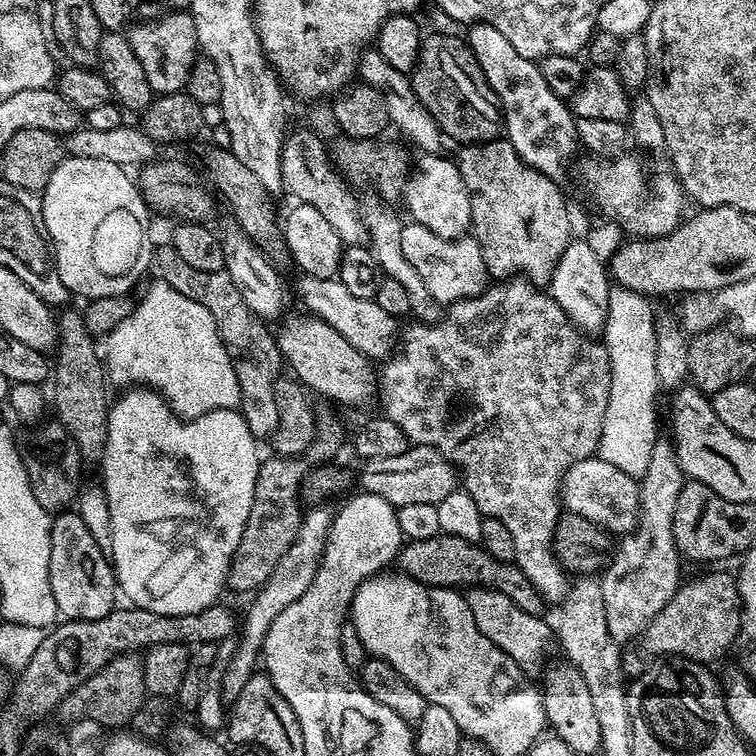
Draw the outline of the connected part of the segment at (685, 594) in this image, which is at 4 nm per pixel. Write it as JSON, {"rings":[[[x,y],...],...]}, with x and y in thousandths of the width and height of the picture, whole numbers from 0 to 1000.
{"rings":[[[942,757],[915,770],[906,769],[852,832],[847,851],[865,868],[907,868],[911,874],[939,878],[972,853],[981,804],[974,767],[966,757]]]}

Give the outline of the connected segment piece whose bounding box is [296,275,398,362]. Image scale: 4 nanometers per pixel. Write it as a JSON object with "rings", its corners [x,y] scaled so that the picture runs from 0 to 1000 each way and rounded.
{"rings":[[[398,364],[392,376],[392,386],[407,407],[406,411],[419,418],[426,426],[442,431],[468,463],[474,463],[480,471],[485,471],[493,479],[507,478],[519,470],[526,455],[525,419],[511,415],[505,405],[500,405],[496,397],[472,394],[463,389],[458,378],[447,368],[415,368],[414,365]]]}

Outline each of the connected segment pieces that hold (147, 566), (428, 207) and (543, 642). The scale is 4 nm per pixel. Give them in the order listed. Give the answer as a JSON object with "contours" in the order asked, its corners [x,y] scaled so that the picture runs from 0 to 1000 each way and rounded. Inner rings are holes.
{"contours":[[[[180,511],[165,517],[165,524],[152,525],[143,542],[143,573],[138,591],[138,631],[135,639],[140,664],[146,669],[146,701],[148,702],[149,733],[146,737],[153,759],[153,771],[171,800],[204,807],[204,812],[262,812],[262,807],[272,807],[279,799],[292,792],[291,782],[298,782],[302,770],[302,750],[320,717],[320,701],[325,701],[325,685],[331,685],[331,675],[339,652],[339,634],[347,612],[347,602],[339,591],[341,583],[331,574],[331,563],[325,563],[321,549],[304,541],[286,541],[255,556],[241,556],[228,545],[225,536],[212,520],[197,512]]],[[[556,204],[548,212],[548,226],[534,239],[532,266],[549,295],[574,304],[591,317],[615,311],[624,300],[622,283],[622,262],[616,251],[616,241],[611,241],[608,218],[602,210],[591,212],[587,204]]],[[[620,778],[616,792],[622,802],[622,812],[627,812],[627,823],[632,823],[632,833],[638,833],[638,839],[643,839],[643,844],[648,844],[648,849],[653,849],[659,860],[679,870],[694,896],[708,896],[708,889],[713,890],[721,882],[720,866],[728,857],[733,836],[729,827],[721,824],[722,820],[718,816],[698,812],[696,807],[690,807],[690,802],[675,796],[669,786],[659,786],[659,780]]]]}

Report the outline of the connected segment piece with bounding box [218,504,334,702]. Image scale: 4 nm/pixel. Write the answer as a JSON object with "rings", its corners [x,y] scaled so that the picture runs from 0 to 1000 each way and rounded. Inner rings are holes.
{"rings":[[[429,667],[417,668],[401,679],[389,717],[385,718],[377,733],[373,733],[373,739],[362,751],[357,765],[332,790],[335,794],[317,825],[312,862],[304,876],[295,882],[294,897],[288,899],[288,909],[296,927],[310,929],[333,893],[337,893],[357,824],[362,823],[362,817],[378,807],[380,802],[392,796],[414,770],[415,759],[423,751],[423,741],[430,728],[430,717],[434,716],[435,696],[439,693],[442,681],[440,676],[433,672],[434,669]]]}

